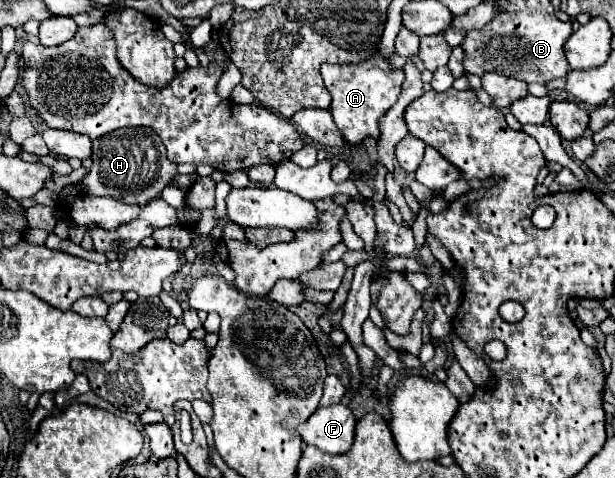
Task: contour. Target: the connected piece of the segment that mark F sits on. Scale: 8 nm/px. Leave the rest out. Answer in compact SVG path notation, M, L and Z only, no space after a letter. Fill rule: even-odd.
M336 404L318 408L304 424L298 426L298 432L306 444L312 444L328 454L344 454L352 448L354 442L356 418L350 406Z

